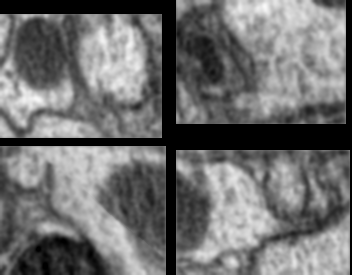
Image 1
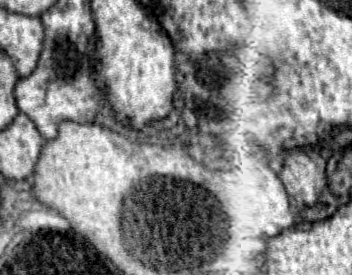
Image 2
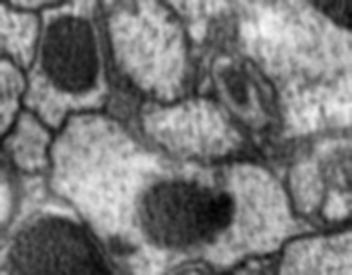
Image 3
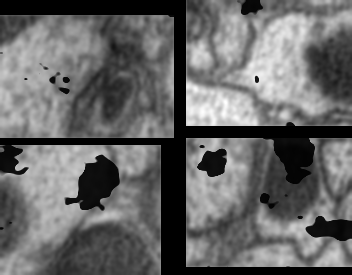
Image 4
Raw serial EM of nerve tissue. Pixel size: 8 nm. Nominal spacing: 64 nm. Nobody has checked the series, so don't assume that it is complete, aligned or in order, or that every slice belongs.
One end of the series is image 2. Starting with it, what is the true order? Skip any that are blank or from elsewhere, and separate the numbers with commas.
2, 1, 4, 3

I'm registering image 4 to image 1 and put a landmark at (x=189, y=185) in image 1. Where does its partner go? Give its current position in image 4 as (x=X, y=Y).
(x=329, y=36)

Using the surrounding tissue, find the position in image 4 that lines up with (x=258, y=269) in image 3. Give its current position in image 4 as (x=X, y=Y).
(x=278, y=120)

